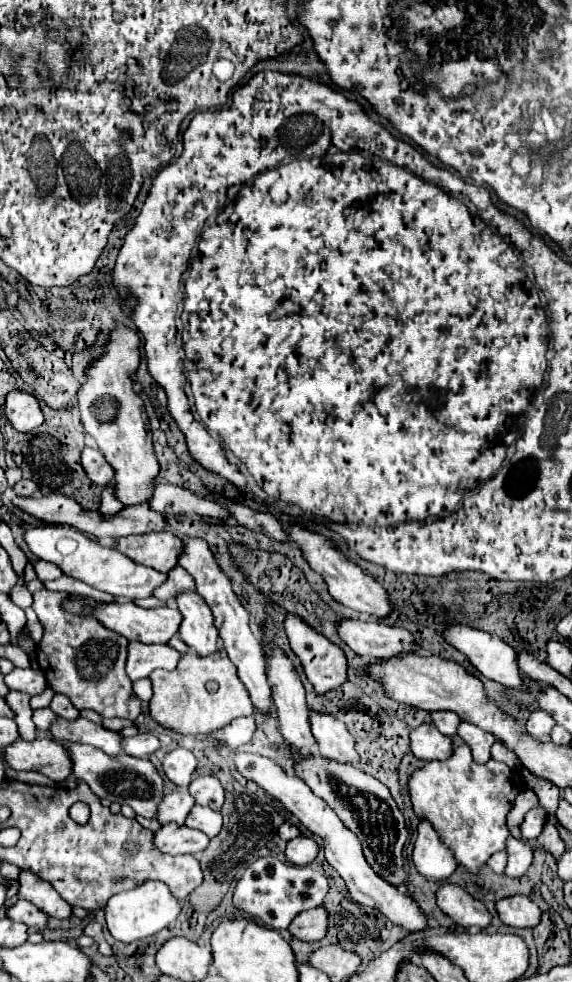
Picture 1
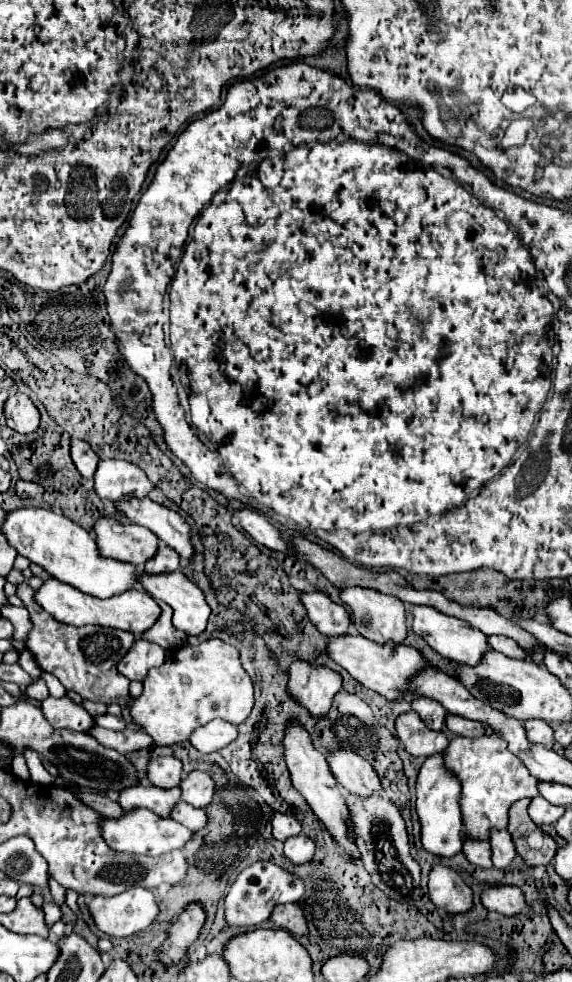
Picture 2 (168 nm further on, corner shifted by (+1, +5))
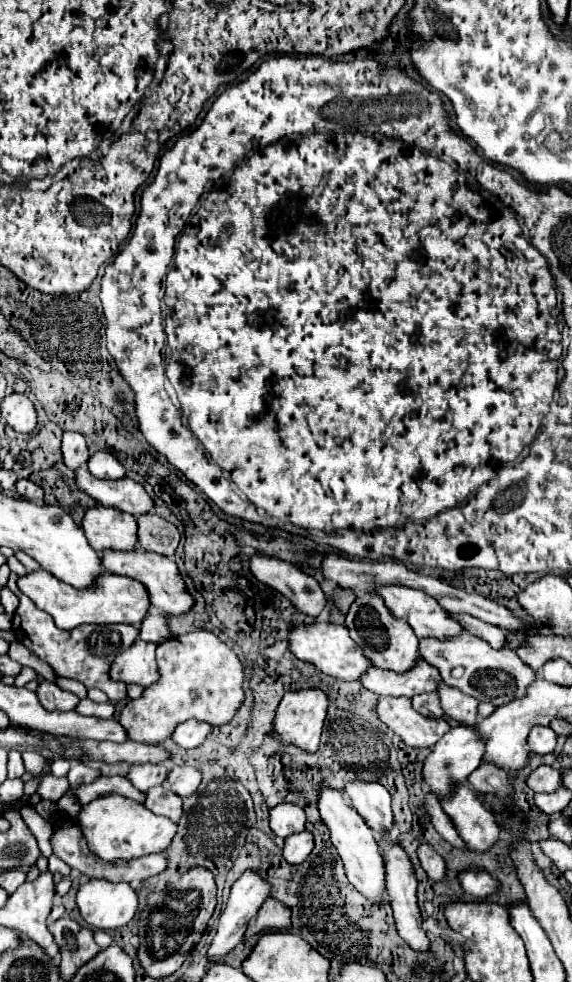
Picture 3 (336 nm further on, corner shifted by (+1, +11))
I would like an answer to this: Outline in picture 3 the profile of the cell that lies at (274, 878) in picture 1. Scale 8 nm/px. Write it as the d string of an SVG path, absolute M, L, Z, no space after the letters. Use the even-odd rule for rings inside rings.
M246 869L242 873L242 877L232 885L232 891L230 891L230 897L228 897L228 903L220 915L220 921L218 921L218 929L216 929L216 937L208 949L208 959L210 961L220 961L228 951L232 951L238 941L242 939L242 935L246 933L246 925L248 921L254 917L254 913L258 913L258 909L262 907L262 903L272 895L272 887L270 887L270 881L266 881L258 871L254 869Z

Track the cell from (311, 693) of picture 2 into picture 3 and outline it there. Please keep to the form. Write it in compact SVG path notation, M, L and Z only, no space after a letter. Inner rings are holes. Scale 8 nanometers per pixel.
M304 689L304 691L290 691L282 697L278 709L276 709L276 717L274 717L274 731L280 737L282 743L286 745L296 745L308 753L314 753L318 749L318 741L320 741L320 733L322 733L322 723L326 719L326 711L328 711L330 699L326 693L322 693L322 689Z

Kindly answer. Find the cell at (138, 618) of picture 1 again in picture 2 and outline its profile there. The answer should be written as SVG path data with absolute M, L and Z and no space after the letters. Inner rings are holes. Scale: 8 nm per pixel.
M48 579L44 581L44 585L36 591L34 595L36 603L48 611L56 621L64 623L64 625L74 625L74 627L82 627L82 625L102 625L102 627L112 627L112 629L122 629L122 631L130 631L134 635L142 635L146 629L150 629L156 619L160 617L160 607L154 599L150 599L150 595L146 591L138 591L138 589L128 589L120 595L114 595L110 599L98 599L92 595L86 595L82 591L76 591L70 585L64 585L56 579Z

